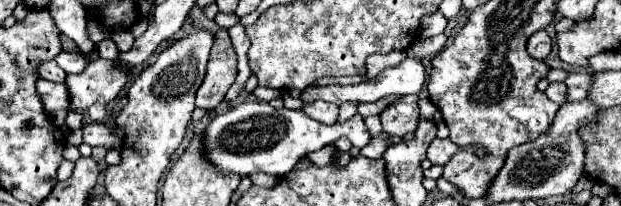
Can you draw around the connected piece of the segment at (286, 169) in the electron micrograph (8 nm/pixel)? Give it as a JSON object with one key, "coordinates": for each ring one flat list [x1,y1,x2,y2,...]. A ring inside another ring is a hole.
{"coordinates":[[249,100,209,122,209,126,203,130,203,154,205,160,221,176,251,176,257,172,265,172,281,178,289,174,301,158,327,144,333,144,339,136,347,136,357,148,363,148,371,142,371,134,363,124,363,118,357,114,345,124,325,126,317,120,311,120,301,110,275,110,267,102]]}

